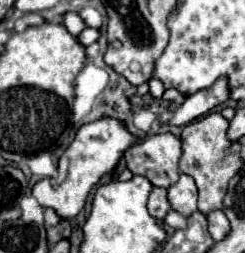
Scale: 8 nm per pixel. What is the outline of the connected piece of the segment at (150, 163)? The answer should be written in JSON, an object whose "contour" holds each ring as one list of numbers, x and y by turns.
{"contour":[[169,132,147,136,125,152,127,168,137,176,145,176,157,188,169,188,177,182,179,158,181,142]]}

